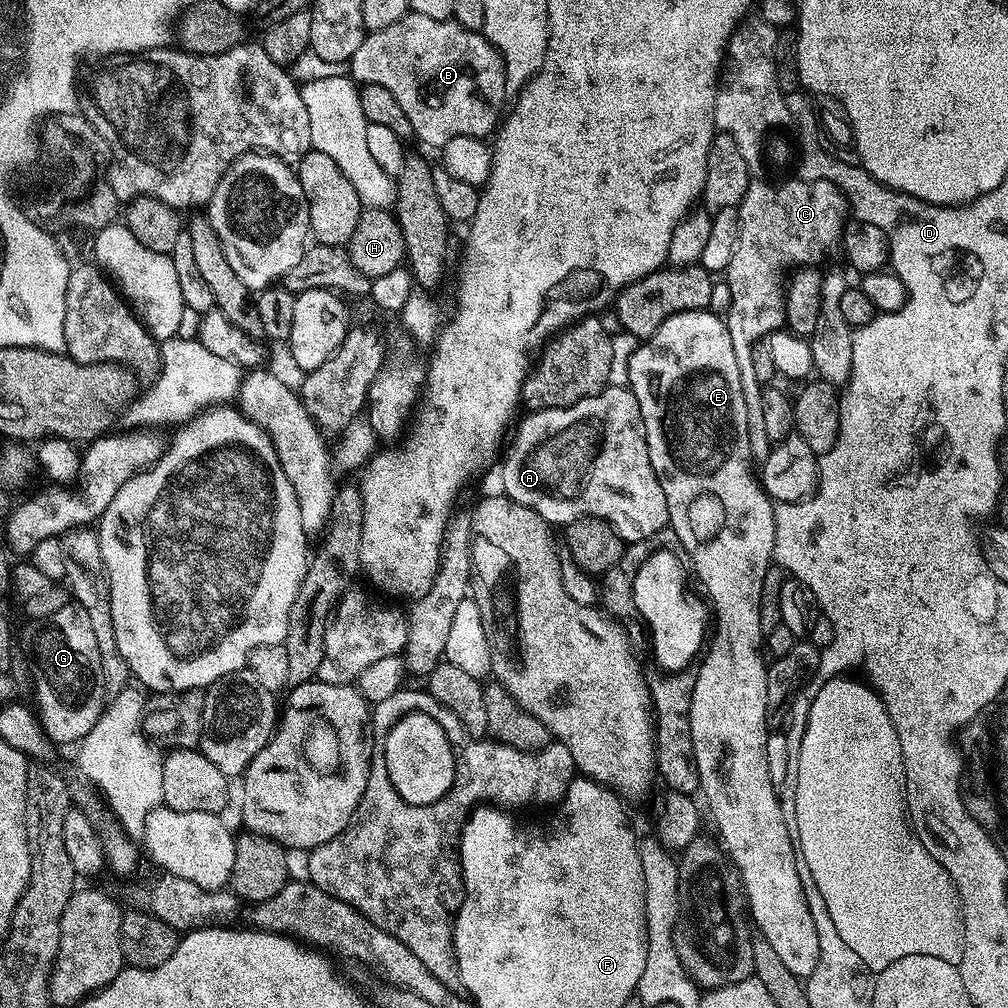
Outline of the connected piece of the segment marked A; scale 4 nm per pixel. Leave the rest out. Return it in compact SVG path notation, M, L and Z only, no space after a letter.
M609 386L596 396L582 398L582 402L569 408L547 408L541 412L528 412L525 417L499 465L500 480L504 483L503 495L534 510L534 514L538 514L549 526L570 525L577 516L597 516L628 544L650 538L669 527L666 494L654 474L654 466L650 466L646 426L631 390Z

